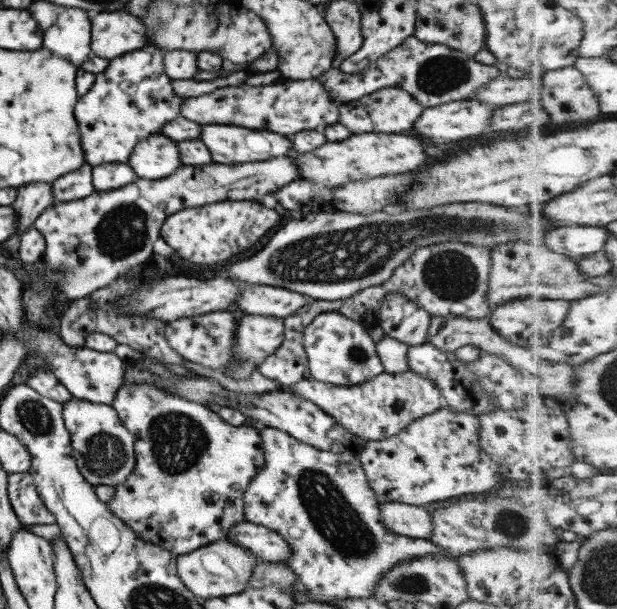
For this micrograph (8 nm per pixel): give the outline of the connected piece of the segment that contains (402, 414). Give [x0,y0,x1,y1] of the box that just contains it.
[286,370,444,441]

